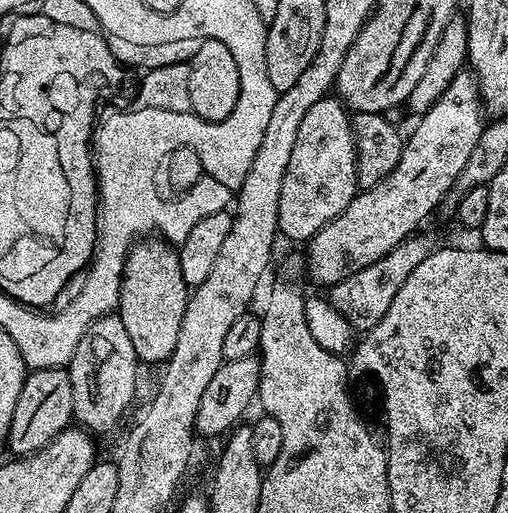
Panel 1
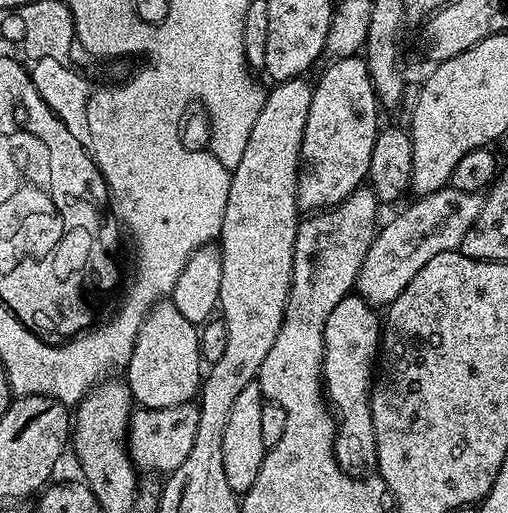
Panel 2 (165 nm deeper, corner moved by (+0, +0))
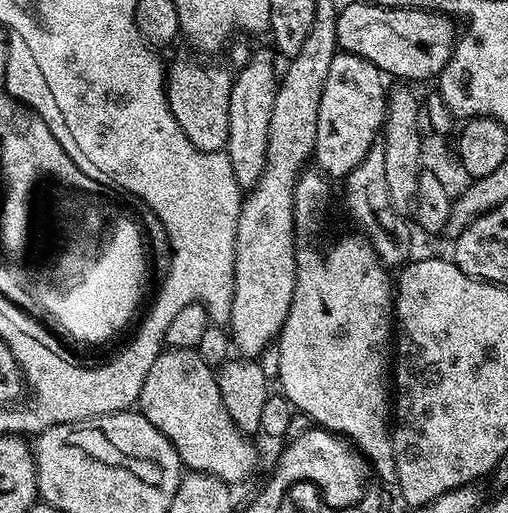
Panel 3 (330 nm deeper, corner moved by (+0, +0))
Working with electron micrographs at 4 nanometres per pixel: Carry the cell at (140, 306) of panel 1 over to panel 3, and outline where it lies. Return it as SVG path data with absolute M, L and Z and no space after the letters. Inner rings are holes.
M168 348L161 351L160 356L150 366L150 374L146 374L146 382L142 382L142 394L138 401L138 411L178 450L180 463L185 469L193 472L204 472L224 481L229 486L237 486L256 468L256 448L249 437L238 430L238 426L230 418L226 406L222 402L222 394L218 390L216 372L206 362L202 362L200 355L190 348Z

